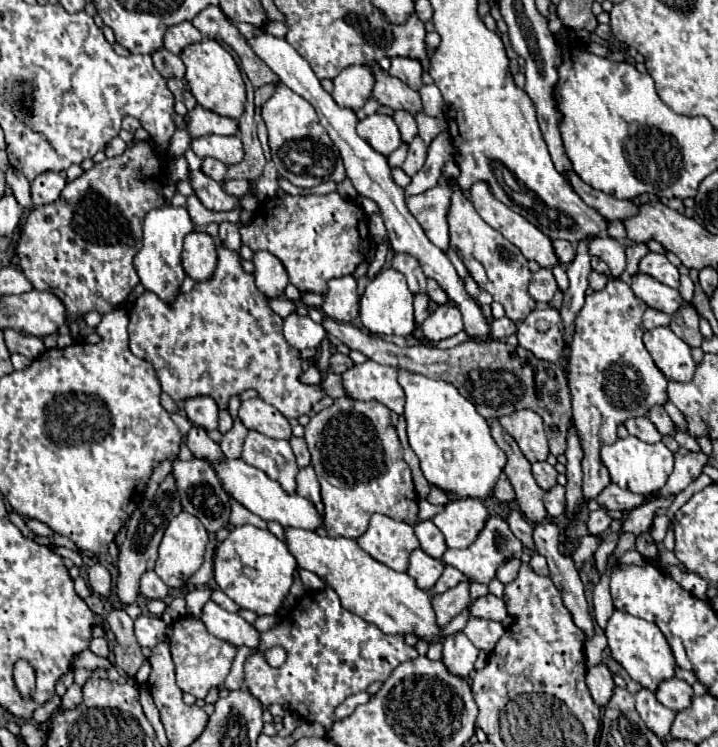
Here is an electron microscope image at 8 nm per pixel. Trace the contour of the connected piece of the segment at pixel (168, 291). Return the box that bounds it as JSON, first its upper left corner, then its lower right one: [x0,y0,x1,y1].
[133,204,193,302]

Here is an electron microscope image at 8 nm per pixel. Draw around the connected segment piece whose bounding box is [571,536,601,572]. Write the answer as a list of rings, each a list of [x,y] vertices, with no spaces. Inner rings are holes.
[[[585,536],[585,538],[581,540],[579,550],[571,556],[579,572],[583,570],[583,562],[585,562],[587,558],[591,558],[591,556],[593,556],[593,552],[595,552],[595,550],[597,550],[597,546],[599,546],[599,542],[601,542],[601,538],[599,538],[599,536]]]

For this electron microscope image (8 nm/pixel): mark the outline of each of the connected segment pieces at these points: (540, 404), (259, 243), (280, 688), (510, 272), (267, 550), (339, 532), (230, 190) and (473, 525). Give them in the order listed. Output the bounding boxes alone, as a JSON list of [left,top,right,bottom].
[[323,318,571,456],[241,192,369,294],[245,586,417,730],[447,182,535,322],[213,524,297,616],[303,398,417,538],[223,180,253,198],[433,498,489,548]]

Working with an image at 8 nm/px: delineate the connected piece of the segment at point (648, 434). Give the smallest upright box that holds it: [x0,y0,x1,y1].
[625,416,661,444]

